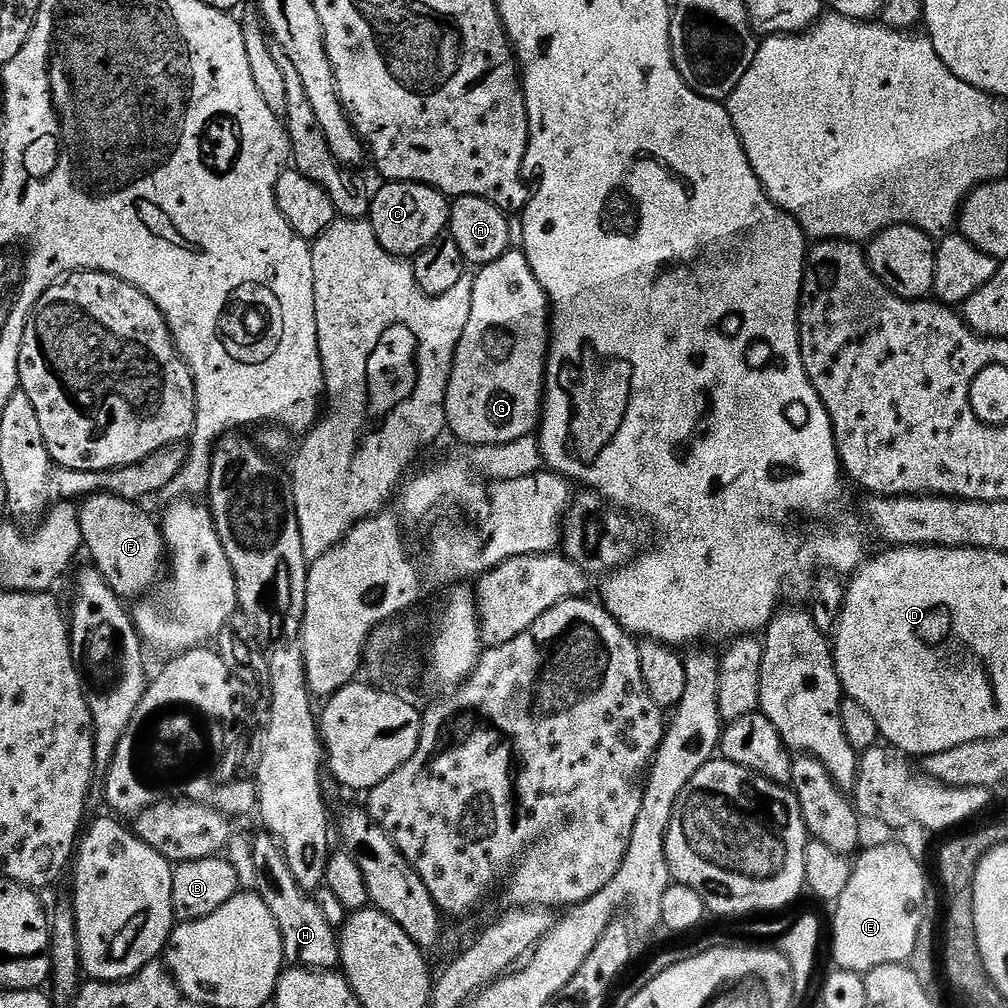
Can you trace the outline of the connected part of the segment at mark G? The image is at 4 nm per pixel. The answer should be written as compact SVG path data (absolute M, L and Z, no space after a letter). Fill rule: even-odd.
M509 250L504 252L502 254L502 258L498 258L494 262L483 265L483 267L481 267L479 271L475 273L475 277L476 281L474 282L474 298L470 302L470 322L466 322L466 330L462 334L462 338L456 347L456 357L452 363L452 373L448 379L448 389L446 390L446 398L444 399L444 413L448 419L446 428L449 433L453 432L453 434L456 435L462 443L472 444L471 446L479 446L481 444L505 444L506 442L514 442L514 438L526 438L527 436L533 435L533 433L535 433L538 428L540 410L544 403L544 362L548 355L548 337L550 335L550 305L547 296L545 296L544 291L542 290L542 286L538 282L538 278L534 276L534 270L530 270L530 262L524 256L523 251L516 250L515 252L515 250Z

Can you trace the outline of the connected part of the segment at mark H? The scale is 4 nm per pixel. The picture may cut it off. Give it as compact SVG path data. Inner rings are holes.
M261 834L252 844L252 864L256 867L255 891L266 902L270 914L274 914L274 922L278 922L278 930L282 934L282 950L284 959L289 965L311 968L318 972L335 969L340 962L340 938L337 929L326 922L321 908L309 893L294 882L294 874L290 871L290 862L286 862L283 846L275 837Z

